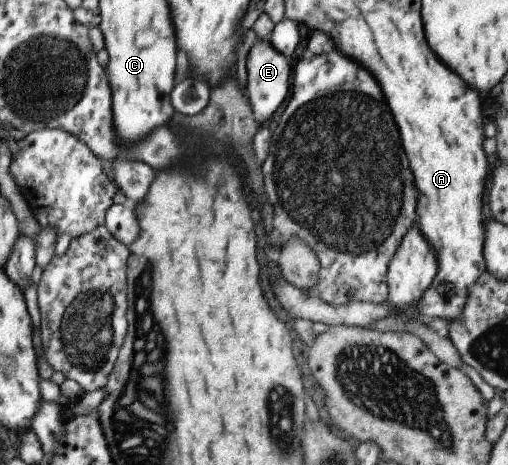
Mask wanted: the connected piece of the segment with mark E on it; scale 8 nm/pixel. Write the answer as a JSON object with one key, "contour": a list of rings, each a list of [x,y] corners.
{"contour":[[[257,41],[247,55],[247,95],[253,105],[253,115],[261,123],[268,125],[279,107],[285,103],[291,86],[290,61],[275,51],[270,41]]]}

